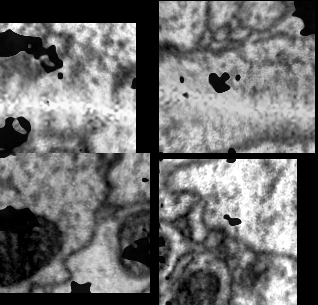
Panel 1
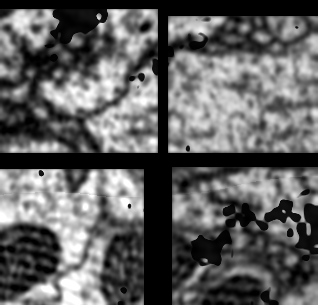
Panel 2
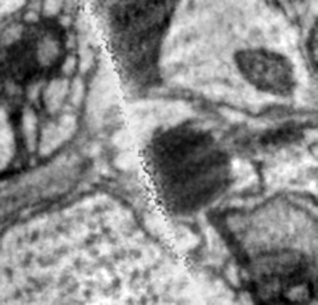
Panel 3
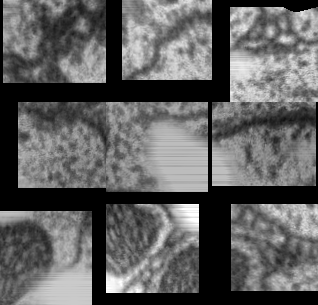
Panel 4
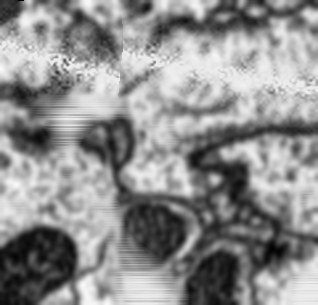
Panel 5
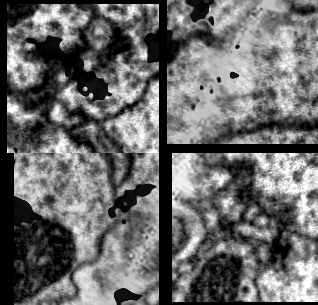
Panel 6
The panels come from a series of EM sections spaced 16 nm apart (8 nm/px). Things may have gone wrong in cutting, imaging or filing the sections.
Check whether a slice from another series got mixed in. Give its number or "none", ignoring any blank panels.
3

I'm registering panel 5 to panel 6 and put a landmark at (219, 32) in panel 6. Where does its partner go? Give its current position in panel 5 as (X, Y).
(201, 17)

